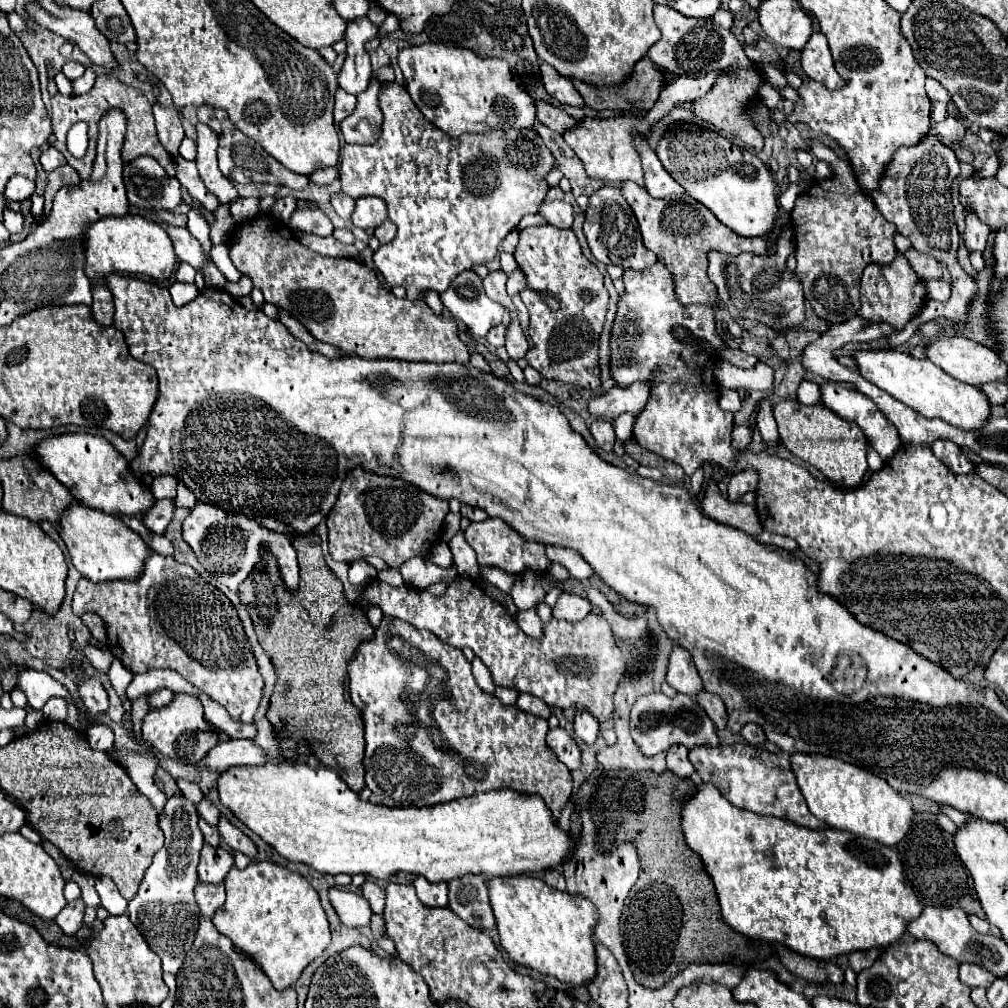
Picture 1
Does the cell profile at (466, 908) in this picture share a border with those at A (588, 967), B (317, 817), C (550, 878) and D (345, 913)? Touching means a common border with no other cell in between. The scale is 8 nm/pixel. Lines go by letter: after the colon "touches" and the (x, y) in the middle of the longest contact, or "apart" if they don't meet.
A: touches (490, 902)
B: touches (469, 874)
C: apart
D: apart

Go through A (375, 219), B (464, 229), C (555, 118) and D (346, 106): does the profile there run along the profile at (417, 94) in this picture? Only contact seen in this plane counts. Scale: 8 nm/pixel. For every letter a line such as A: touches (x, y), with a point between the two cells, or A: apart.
A: apart
B: touches (460, 133)
C: touches (536, 111)
D: apart

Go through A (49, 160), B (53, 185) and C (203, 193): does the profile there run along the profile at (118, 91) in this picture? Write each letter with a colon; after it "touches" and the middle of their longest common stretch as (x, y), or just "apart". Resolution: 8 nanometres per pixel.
A: touches (61, 153)
B: touches (74, 170)
C: touches (174, 166)

